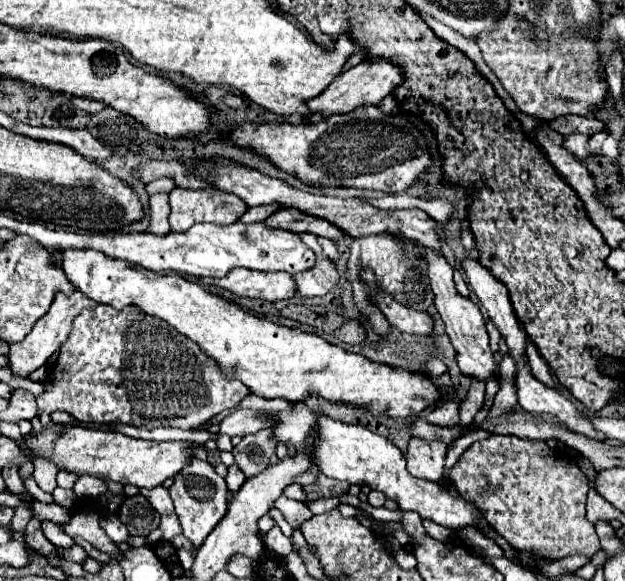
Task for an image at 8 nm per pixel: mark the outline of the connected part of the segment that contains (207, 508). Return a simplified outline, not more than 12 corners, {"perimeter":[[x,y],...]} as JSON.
{"perimeter":[[200,459],[174,477],[182,533],[198,549],[226,515],[226,481]]}

